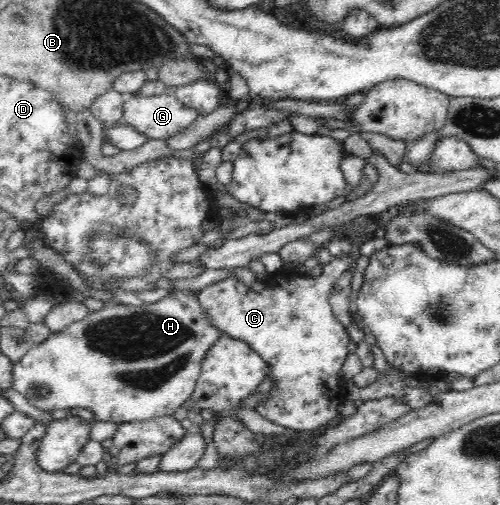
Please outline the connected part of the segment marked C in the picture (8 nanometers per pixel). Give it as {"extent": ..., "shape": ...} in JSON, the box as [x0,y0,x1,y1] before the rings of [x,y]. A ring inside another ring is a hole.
{"extent":[197,254,353,431],"shape":[[[352,254],[347,257],[333,257],[329,263],[323,265],[321,275],[318,275],[317,277],[302,275],[296,272],[293,272],[292,274],[284,274],[281,272],[275,277],[270,277],[265,282],[265,288],[258,293],[253,291],[252,288],[245,286],[234,276],[210,284],[199,291],[197,300],[200,302],[201,308],[208,314],[210,323],[216,327],[216,329],[222,331],[224,335],[245,341],[252,348],[252,351],[258,353],[258,355],[260,355],[260,357],[262,357],[262,359],[269,365],[269,375],[274,379],[274,386],[267,392],[268,398],[266,399],[266,402],[256,405],[255,408],[262,417],[265,417],[278,425],[282,425],[282,427],[293,429],[294,431],[312,431],[322,427],[322,425],[328,424],[328,421],[332,421],[334,417],[338,417],[338,407],[340,407],[342,402],[348,398],[346,397],[346,391],[349,390],[349,385],[344,381],[342,375],[340,375],[340,371],[342,371],[342,365],[344,365],[344,361],[346,361],[346,357],[348,357],[348,349],[346,347],[348,345],[349,336],[348,332],[346,332],[346,327],[338,322],[334,315],[332,306],[329,302],[329,295],[332,285],[336,283],[336,280],[346,271],[346,268],[353,261]]]}

